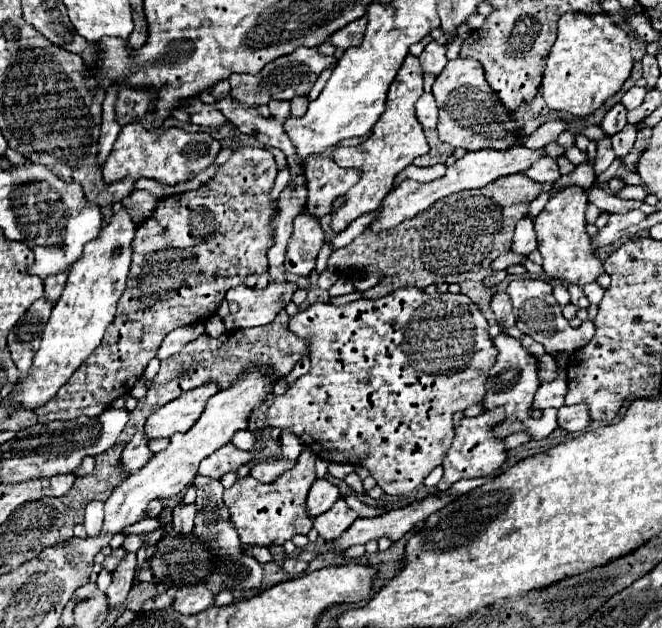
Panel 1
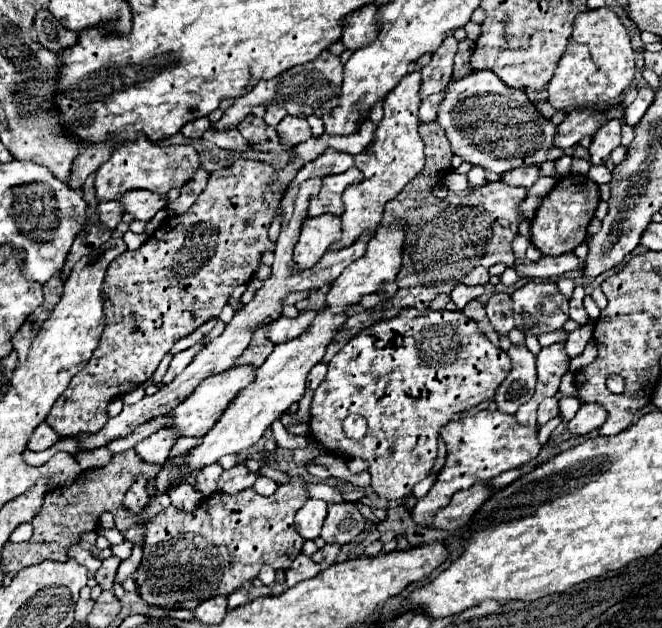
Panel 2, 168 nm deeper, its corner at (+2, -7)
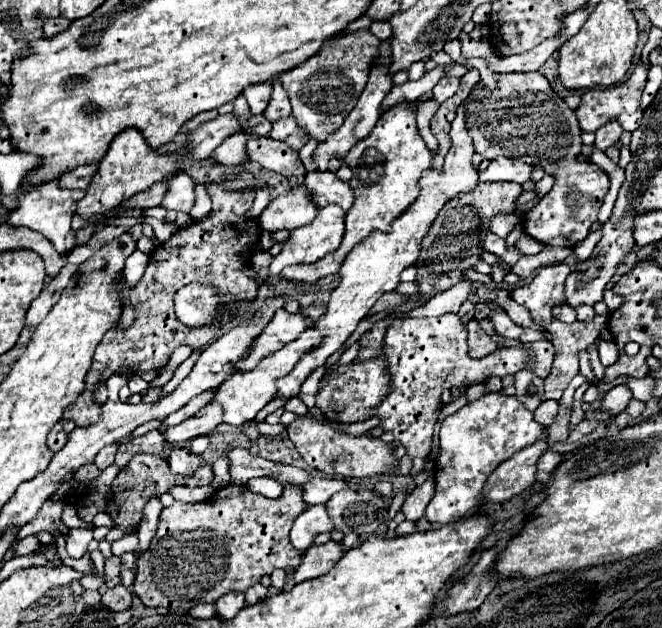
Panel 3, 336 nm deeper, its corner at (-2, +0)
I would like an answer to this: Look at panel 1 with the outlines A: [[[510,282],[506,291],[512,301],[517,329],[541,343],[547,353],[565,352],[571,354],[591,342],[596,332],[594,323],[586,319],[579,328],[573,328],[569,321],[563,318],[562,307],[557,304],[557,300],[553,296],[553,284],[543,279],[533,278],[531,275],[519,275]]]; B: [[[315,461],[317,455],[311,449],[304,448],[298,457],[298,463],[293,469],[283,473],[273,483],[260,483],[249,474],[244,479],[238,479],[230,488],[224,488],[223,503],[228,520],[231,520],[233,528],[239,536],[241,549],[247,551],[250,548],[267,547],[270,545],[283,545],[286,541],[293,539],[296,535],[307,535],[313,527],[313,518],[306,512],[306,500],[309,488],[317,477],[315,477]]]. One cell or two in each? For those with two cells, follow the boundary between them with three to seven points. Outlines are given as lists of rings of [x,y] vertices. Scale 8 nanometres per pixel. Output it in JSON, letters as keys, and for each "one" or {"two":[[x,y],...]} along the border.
{"A":"one","B":"one"}

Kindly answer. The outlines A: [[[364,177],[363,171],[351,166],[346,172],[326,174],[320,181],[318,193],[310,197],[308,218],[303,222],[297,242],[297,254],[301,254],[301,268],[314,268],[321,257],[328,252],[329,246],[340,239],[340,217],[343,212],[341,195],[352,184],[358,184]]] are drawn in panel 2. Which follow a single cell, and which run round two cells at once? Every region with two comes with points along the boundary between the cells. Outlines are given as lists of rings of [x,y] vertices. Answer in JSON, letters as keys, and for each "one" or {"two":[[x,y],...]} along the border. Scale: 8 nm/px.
{"A":{"two":[[308,217],[326,212],[339,217]]}}

